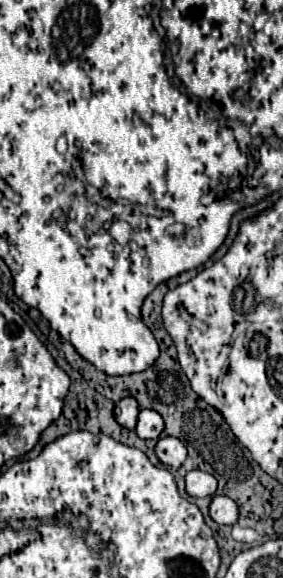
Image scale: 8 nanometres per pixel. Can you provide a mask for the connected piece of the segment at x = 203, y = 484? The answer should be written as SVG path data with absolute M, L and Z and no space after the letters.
M190 470L190 472L186 474L186 492L188 492L190 496L200 496L200 498L204 498L204 496L214 496L216 486L218 486L216 478L214 478L212 474L208 474L208 472Z

